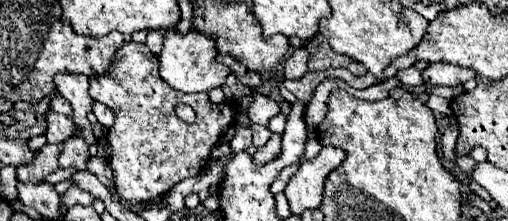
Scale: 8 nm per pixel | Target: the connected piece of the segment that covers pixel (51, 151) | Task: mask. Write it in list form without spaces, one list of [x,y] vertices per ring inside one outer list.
[[[44,144],[40,150],[34,152],[34,160],[30,164],[18,166],[18,170],[16,170],[18,180],[32,182],[32,184],[42,182],[48,174],[52,174],[54,170],[60,168],[58,156],[60,156],[62,148],[64,148],[64,144]]]

